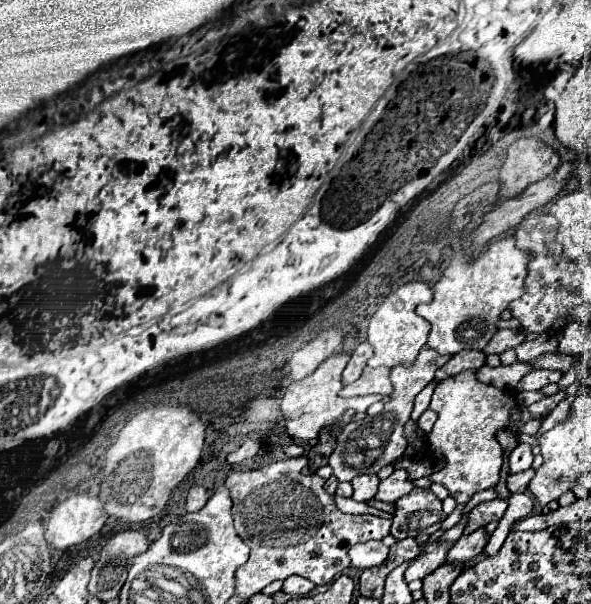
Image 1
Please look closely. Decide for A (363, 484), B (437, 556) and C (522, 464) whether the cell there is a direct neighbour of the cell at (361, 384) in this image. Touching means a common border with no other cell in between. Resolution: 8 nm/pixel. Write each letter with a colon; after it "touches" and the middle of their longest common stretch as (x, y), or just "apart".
A: apart
B: apart
C: apart

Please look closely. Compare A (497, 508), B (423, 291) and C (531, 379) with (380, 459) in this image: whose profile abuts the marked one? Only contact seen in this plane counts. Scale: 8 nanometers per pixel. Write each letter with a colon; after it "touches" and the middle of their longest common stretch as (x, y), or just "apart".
A: apart
B: touches (410, 364)
C: apart

